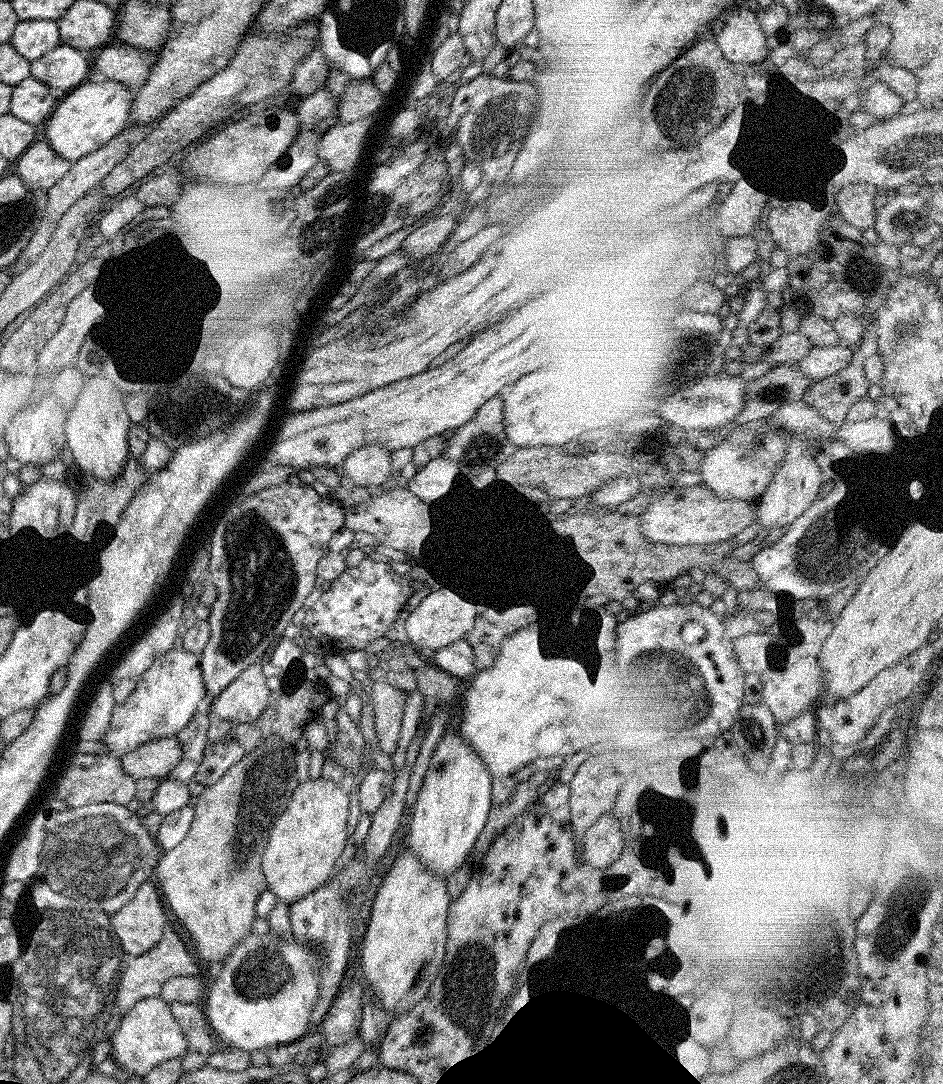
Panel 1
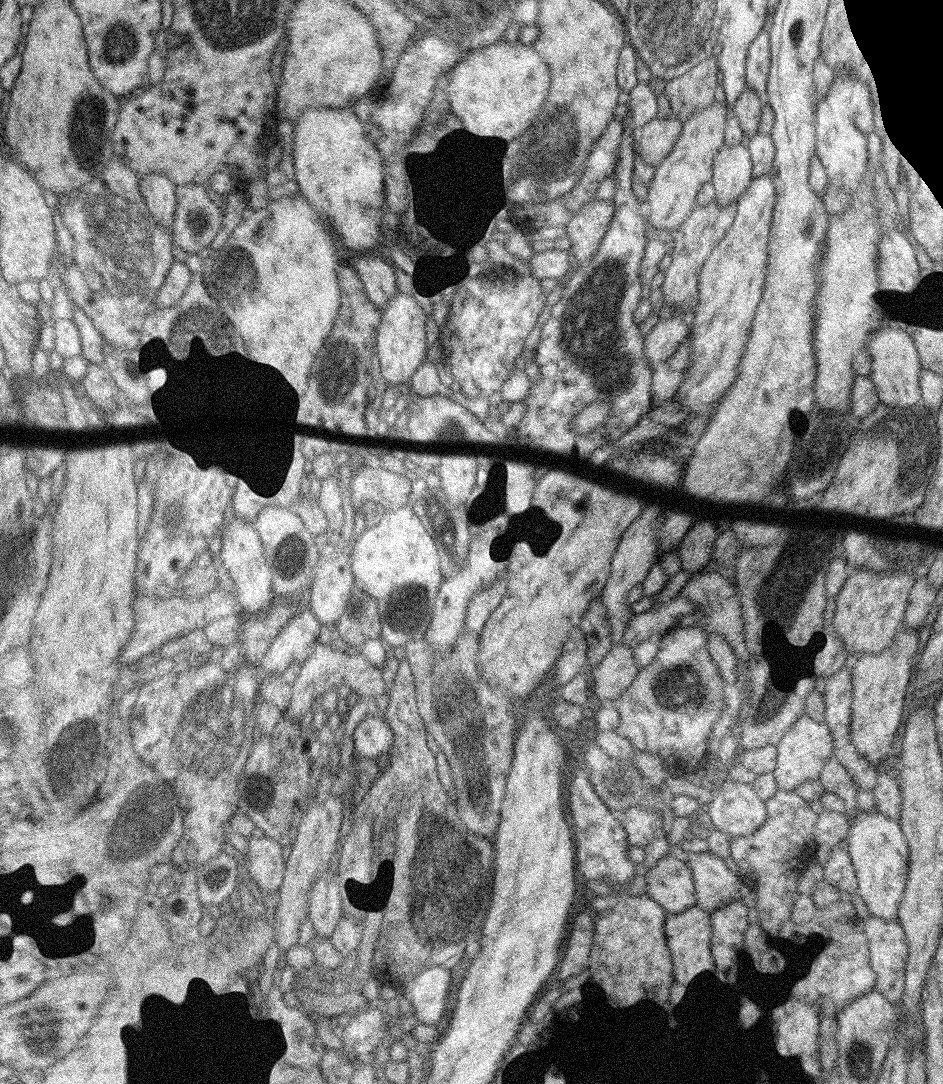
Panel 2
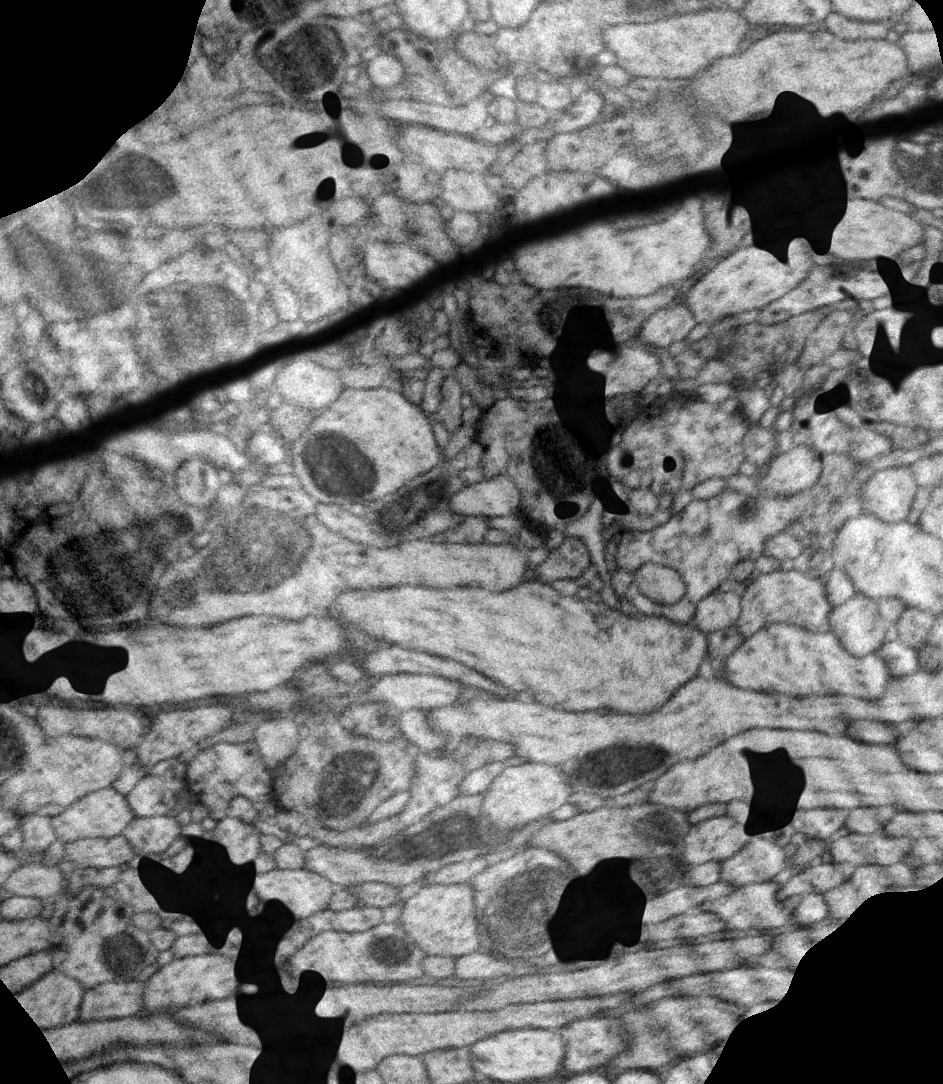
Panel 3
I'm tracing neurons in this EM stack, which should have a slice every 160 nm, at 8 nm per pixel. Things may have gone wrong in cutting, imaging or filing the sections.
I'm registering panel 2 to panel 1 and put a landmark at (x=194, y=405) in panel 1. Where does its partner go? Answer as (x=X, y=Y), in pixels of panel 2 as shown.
(x=797, y=450)

